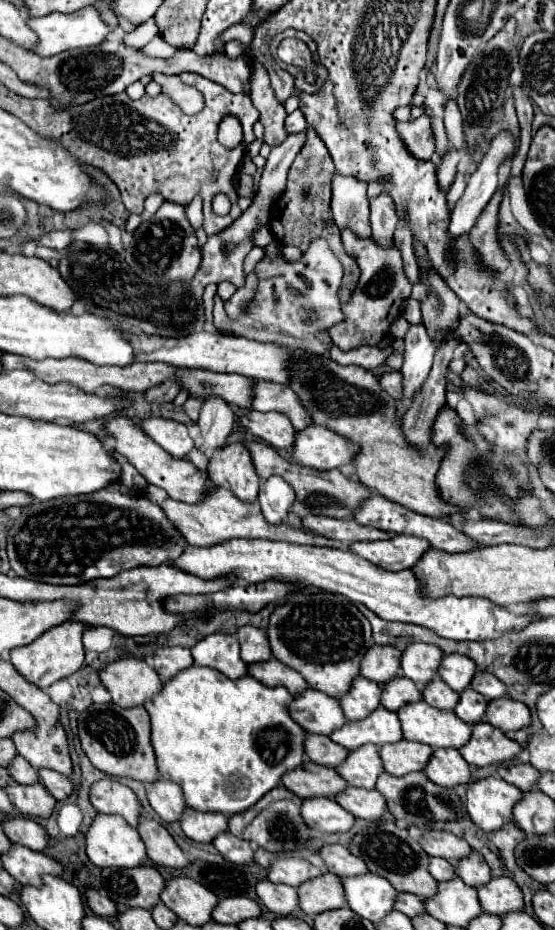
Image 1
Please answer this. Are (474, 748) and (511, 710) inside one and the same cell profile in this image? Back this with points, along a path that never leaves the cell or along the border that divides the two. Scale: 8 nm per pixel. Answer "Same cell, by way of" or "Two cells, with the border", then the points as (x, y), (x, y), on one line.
Two cells, with the border (484, 718), (486, 718), (486, 720), (493, 727), (497, 727), (497, 729), (500, 729), (501, 731), (503, 731), (503, 733), (509, 734)

